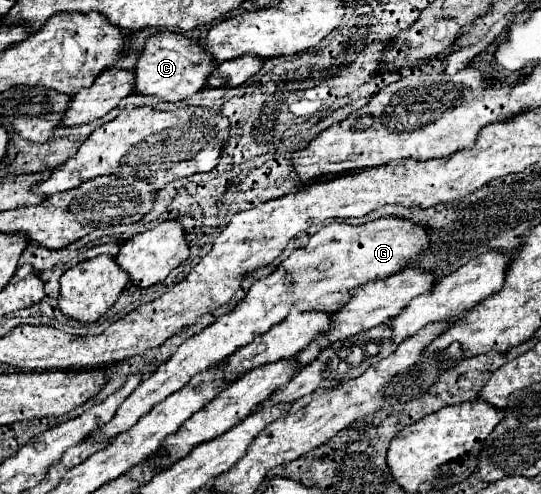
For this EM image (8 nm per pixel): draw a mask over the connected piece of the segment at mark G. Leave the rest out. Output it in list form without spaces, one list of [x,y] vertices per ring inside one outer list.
[[[379,218],[363,226],[329,224],[311,236],[305,248],[295,250],[271,276],[255,280],[247,296],[235,310],[221,316],[215,324],[203,332],[187,338],[167,364],[161,364],[151,376],[147,376],[135,392],[123,400],[115,416],[89,434],[91,440],[109,442],[121,432],[127,432],[141,416],[145,416],[155,404],[183,388],[195,374],[219,364],[231,356],[237,348],[253,342],[255,336],[265,334],[273,324],[279,324],[295,308],[299,312],[335,312],[349,300],[349,290],[363,286],[371,280],[383,280],[407,264],[411,256],[419,256],[427,246],[427,228],[415,228],[411,220]]]

